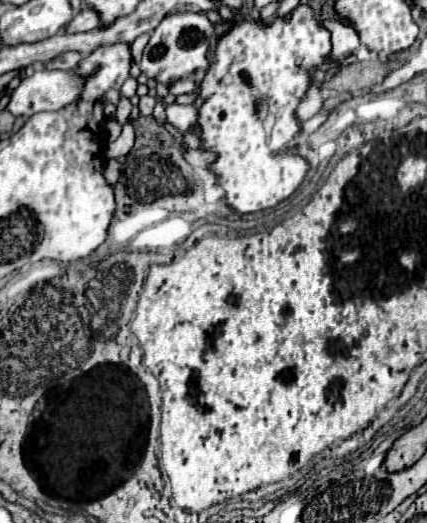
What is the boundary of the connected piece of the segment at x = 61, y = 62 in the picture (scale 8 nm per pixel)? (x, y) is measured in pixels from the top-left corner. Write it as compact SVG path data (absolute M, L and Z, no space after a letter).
M66 51L60 57L46 63L46 69L74 69L82 61L82 55L78 51Z

